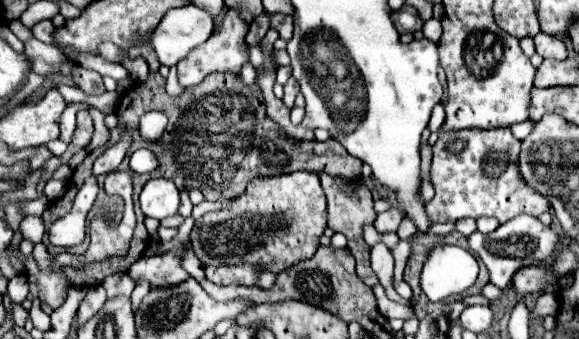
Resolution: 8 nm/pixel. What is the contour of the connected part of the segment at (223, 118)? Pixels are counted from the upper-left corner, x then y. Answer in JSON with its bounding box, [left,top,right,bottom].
[64,72,362,286]

